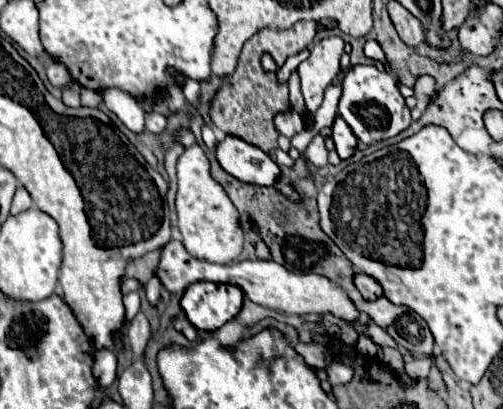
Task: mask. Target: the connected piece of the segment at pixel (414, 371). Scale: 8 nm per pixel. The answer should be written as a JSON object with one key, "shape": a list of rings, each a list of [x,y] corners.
{"shape":[[[423,356],[405,363],[404,371],[413,379],[414,377],[426,378],[430,372],[430,367],[433,366],[435,366],[435,359]]]}

